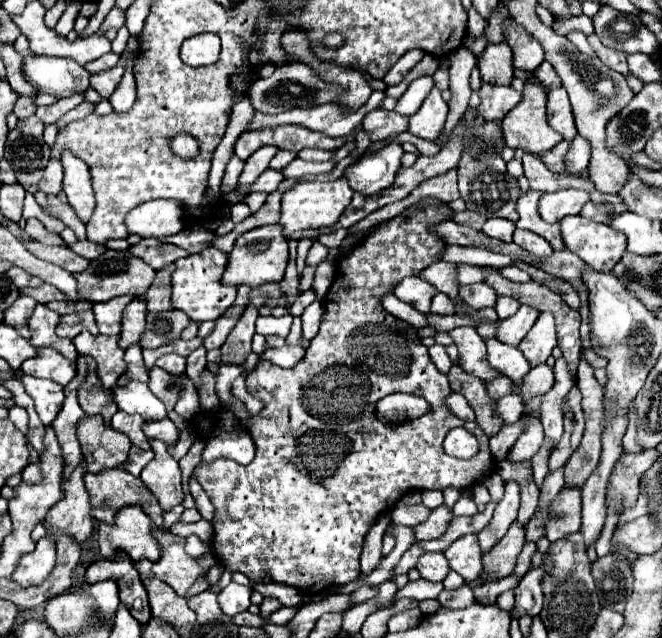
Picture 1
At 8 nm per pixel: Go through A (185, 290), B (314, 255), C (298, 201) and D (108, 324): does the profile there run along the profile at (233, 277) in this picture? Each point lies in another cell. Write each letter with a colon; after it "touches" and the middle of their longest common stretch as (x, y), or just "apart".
A: touches (223, 272)
B: apart
C: touches (281, 230)
D: apart

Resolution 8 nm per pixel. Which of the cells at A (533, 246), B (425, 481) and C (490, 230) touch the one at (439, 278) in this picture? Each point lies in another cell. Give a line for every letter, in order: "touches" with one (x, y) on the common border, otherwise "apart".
A: apart
B: touches (429, 265)
C: apart

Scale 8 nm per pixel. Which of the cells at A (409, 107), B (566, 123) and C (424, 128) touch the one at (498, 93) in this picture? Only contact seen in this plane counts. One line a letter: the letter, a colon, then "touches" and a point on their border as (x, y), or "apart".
A: apart
B: apart
C: apart

